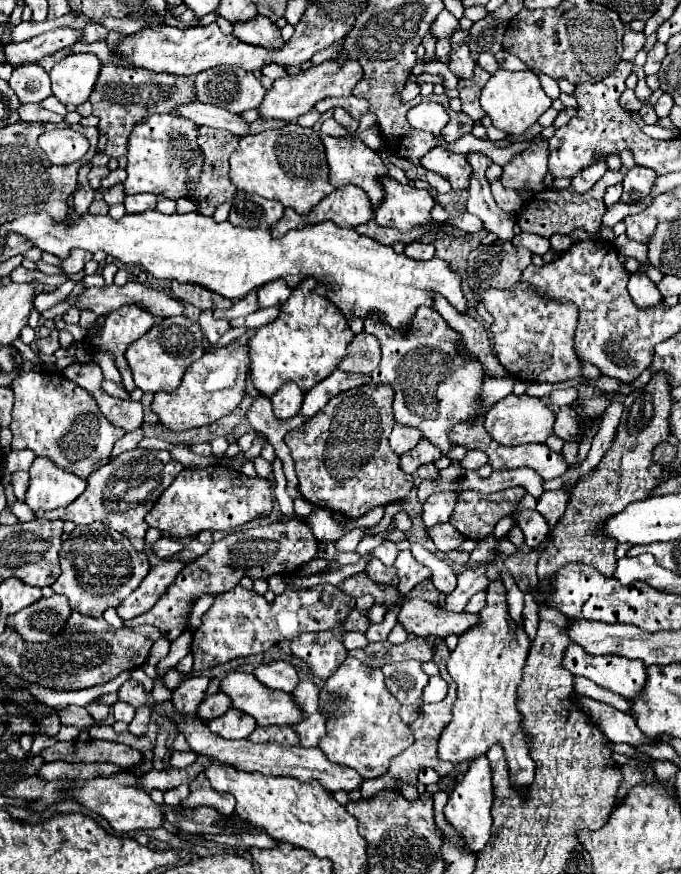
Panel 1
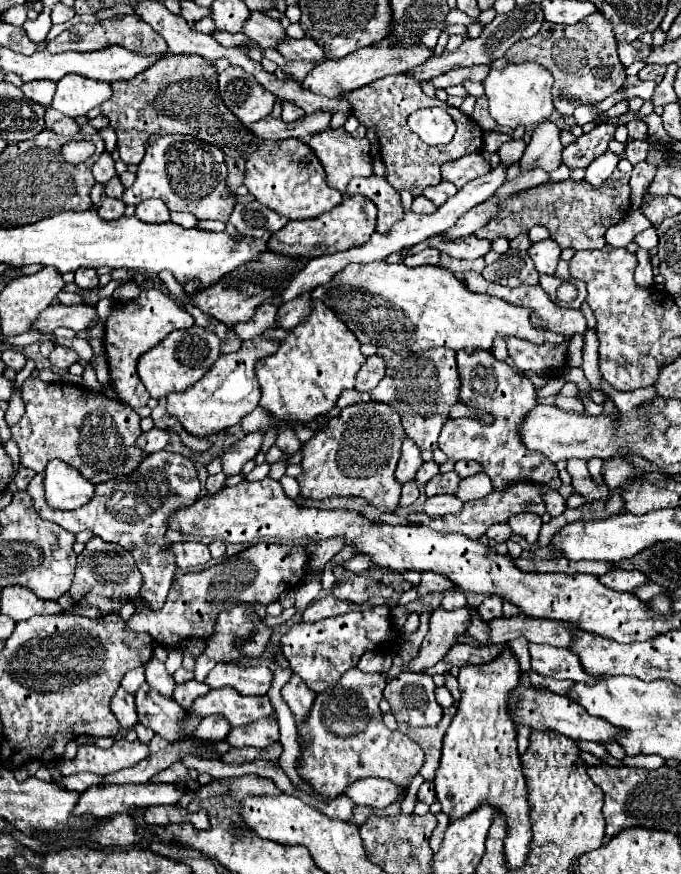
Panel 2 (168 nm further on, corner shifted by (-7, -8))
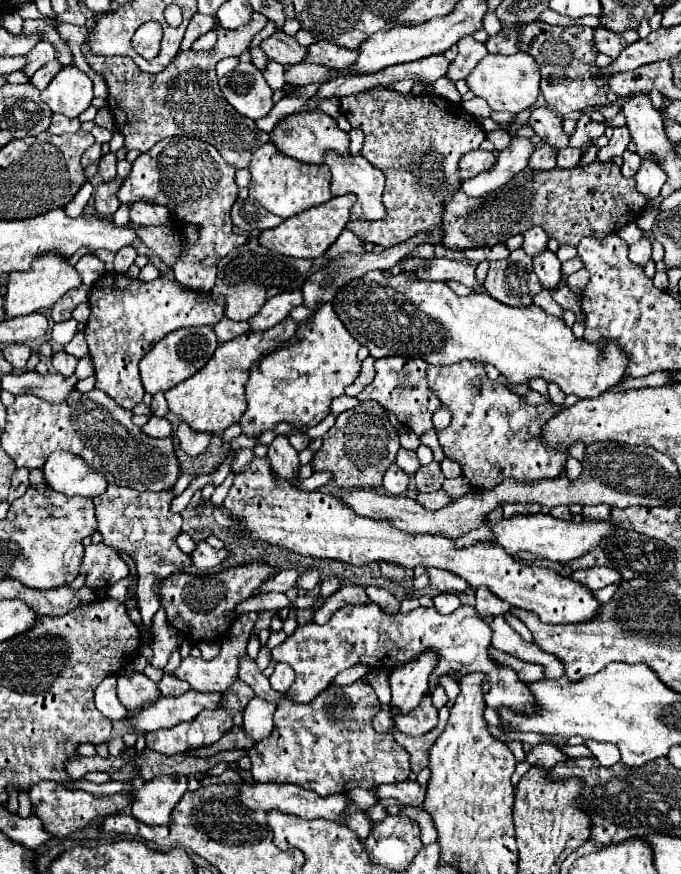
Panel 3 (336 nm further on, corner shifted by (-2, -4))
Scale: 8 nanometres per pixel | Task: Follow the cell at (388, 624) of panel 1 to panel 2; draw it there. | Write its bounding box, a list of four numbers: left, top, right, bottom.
[417,572,455,596]

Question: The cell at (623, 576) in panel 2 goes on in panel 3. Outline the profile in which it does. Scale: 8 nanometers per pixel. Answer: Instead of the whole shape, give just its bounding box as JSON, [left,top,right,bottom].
[570,568,622,590]

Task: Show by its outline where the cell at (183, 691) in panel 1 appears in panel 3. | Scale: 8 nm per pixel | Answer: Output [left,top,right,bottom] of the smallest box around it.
[158,674,190,696]

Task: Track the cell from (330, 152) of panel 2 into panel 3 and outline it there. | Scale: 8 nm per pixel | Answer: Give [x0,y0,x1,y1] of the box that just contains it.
[272,110,350,164]

